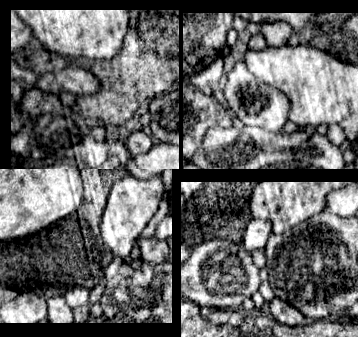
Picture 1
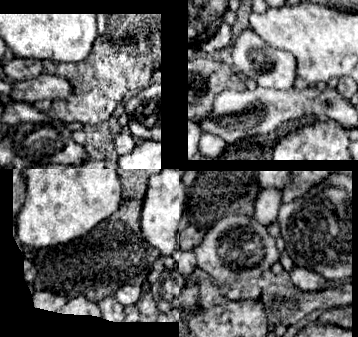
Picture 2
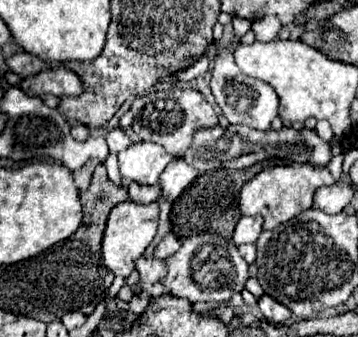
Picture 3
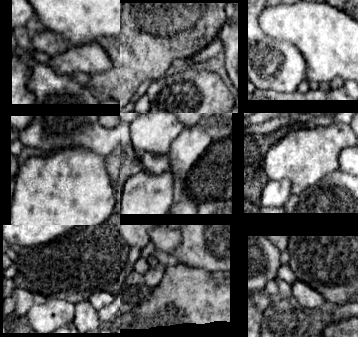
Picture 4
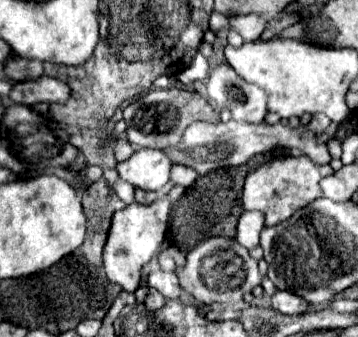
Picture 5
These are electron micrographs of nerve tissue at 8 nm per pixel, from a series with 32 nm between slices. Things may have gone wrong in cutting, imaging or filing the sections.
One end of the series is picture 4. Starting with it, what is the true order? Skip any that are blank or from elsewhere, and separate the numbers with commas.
4, 3, 1, 2, 5

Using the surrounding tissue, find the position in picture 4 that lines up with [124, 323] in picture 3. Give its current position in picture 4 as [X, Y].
[141, 296]

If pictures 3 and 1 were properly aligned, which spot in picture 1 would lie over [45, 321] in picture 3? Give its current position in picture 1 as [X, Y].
[47, 296]

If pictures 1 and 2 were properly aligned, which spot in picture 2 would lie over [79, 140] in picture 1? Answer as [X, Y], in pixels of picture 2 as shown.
[61, 146]

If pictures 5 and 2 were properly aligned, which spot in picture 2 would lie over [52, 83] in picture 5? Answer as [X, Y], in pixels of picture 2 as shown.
[52, 80]

